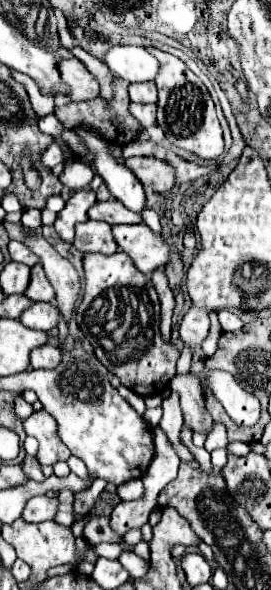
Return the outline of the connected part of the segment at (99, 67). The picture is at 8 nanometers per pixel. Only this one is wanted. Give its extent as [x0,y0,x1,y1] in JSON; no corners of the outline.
[73,45,113,100]

